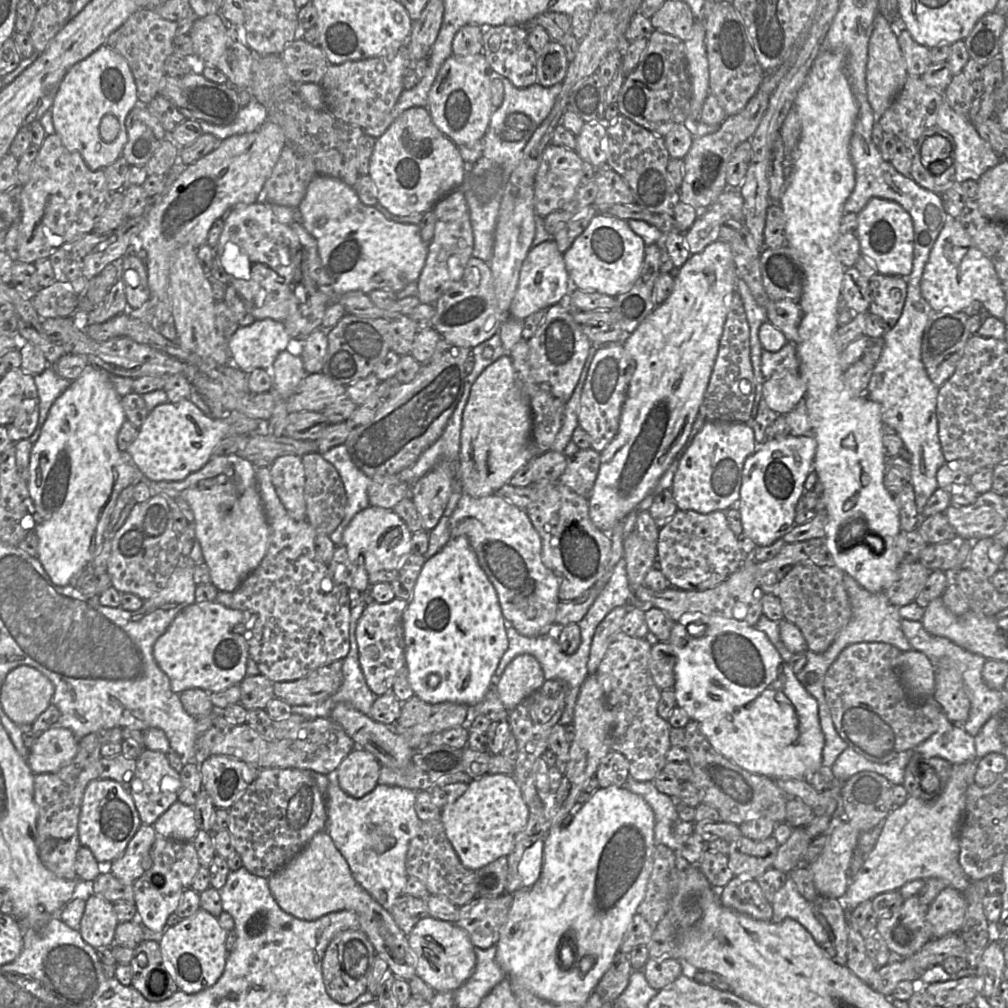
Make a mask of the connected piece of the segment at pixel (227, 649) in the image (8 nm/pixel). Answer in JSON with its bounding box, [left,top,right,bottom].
[153,601,249,694]

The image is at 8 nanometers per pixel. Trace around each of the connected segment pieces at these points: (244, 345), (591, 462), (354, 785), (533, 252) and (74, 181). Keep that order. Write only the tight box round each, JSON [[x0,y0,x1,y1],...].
[[228,318,291,374],[559,447,600,498],[337,748,382,798],[508,240,572,321],[17,135,111,264]]

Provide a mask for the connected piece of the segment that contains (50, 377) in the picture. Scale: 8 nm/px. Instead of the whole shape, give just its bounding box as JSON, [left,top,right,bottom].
[29,366,71,444]

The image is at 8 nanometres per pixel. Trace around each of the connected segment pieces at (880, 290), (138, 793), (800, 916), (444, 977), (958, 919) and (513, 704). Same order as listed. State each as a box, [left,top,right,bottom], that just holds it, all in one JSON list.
[[869,273,907,327],[129,749,180,825],[772,875,829,945],[408,916,475,993],[926,886,966,939],[497,654,545,711]]

